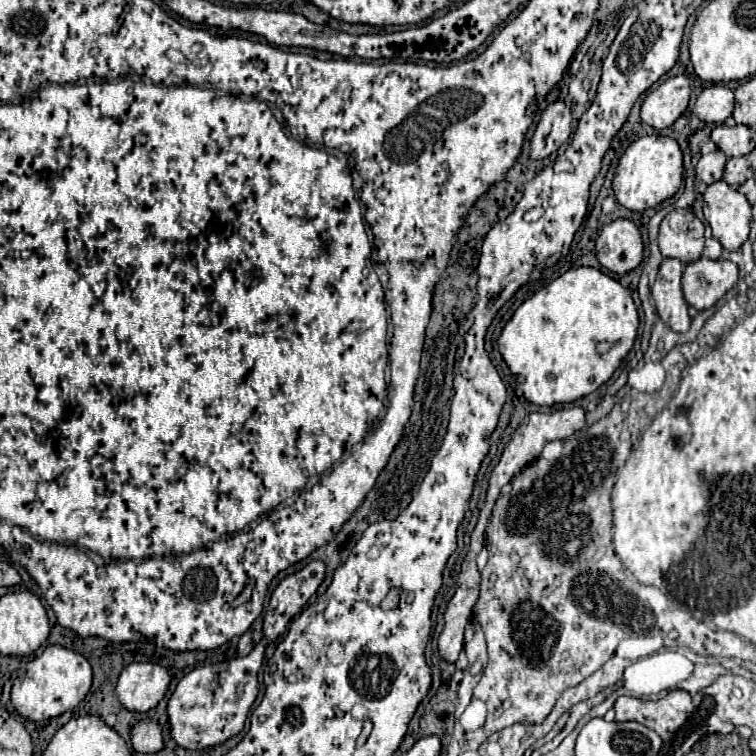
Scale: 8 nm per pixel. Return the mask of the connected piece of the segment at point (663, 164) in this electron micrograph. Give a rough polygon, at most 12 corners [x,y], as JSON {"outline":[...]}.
{"outline":[[633,141],[613,179],[615,199],[645,211],[683,183],[677,141]]}

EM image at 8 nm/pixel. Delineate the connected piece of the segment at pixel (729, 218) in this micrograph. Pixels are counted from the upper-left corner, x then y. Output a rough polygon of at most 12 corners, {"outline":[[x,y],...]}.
{"outline":[[715,181],[703,193],[713,237],[737,249],[749,237],[751,205]]}

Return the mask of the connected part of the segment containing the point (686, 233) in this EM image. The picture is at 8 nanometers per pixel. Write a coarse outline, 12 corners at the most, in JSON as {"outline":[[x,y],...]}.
{"outline":[[673,209],[659,227],[659,251],[691,263],[705,247],[703,223]]}

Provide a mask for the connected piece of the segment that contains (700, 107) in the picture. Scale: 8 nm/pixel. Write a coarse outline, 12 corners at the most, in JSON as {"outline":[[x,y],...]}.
{"outline":[[725,85],[703,89],[695,115],[723,123],[733,113],[733,91]]}

